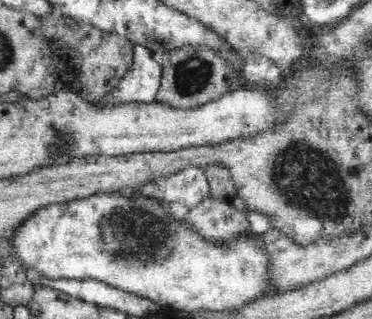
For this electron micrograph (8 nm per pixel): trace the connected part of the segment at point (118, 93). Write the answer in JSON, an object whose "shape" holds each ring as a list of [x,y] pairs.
{"shape":[[[135,45],[133,50],[133,62],[130,71],[124,75],[120,84],[115,90],[103,95],[98,101],[90,101],[103,103],[103,105],[124,105],[124,103],[152,103],[155,101],[159,87],[161,86],[161,78],[163,75],[162,65],[154,60],[153,51],[142,45]]]}

